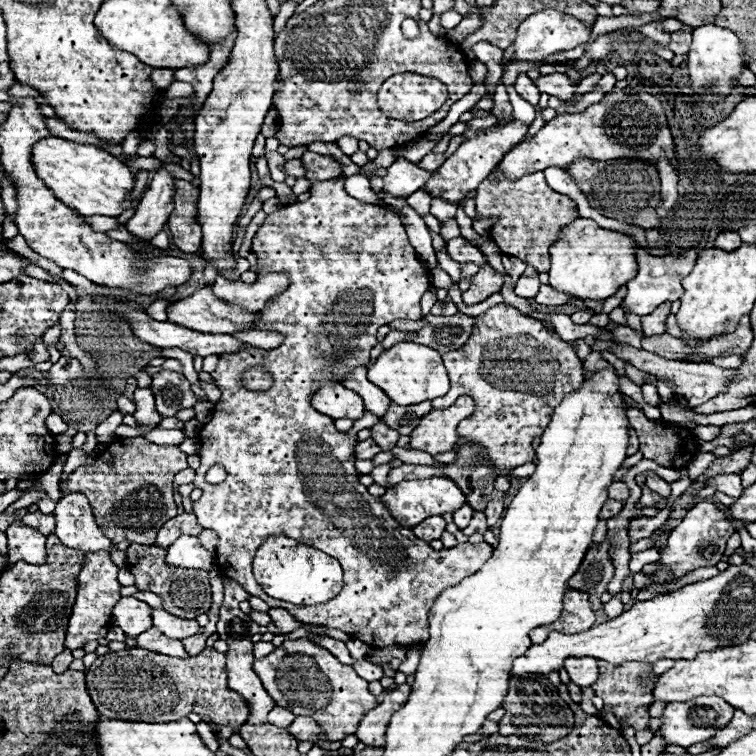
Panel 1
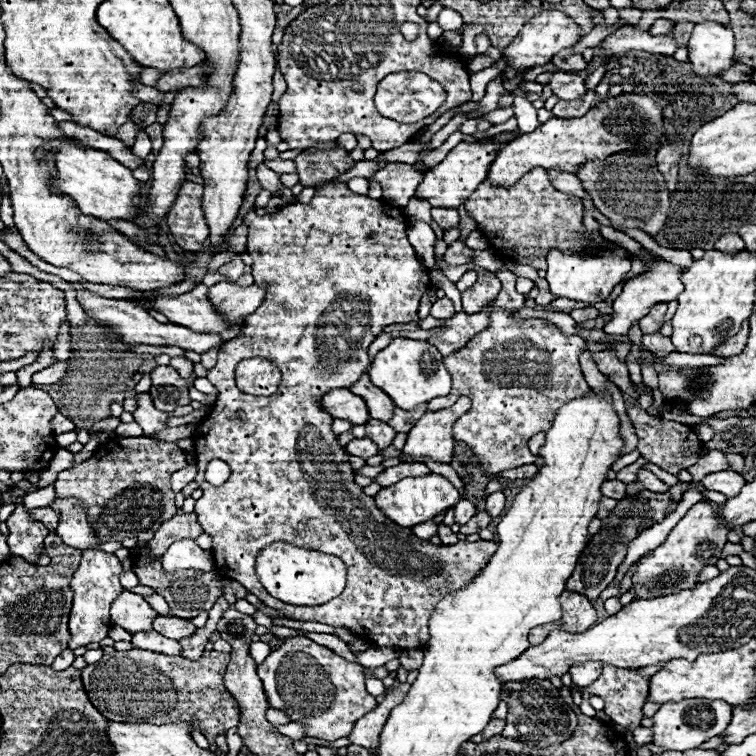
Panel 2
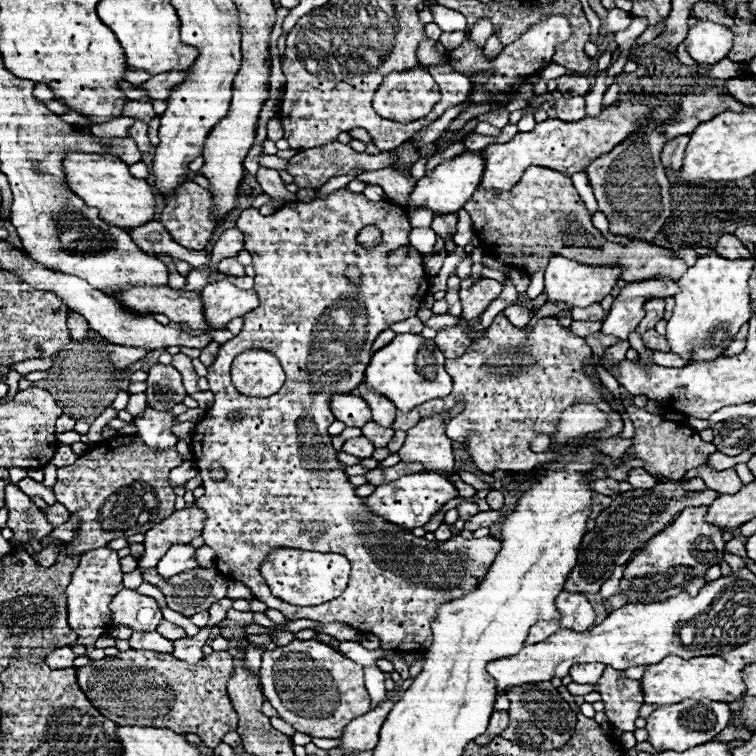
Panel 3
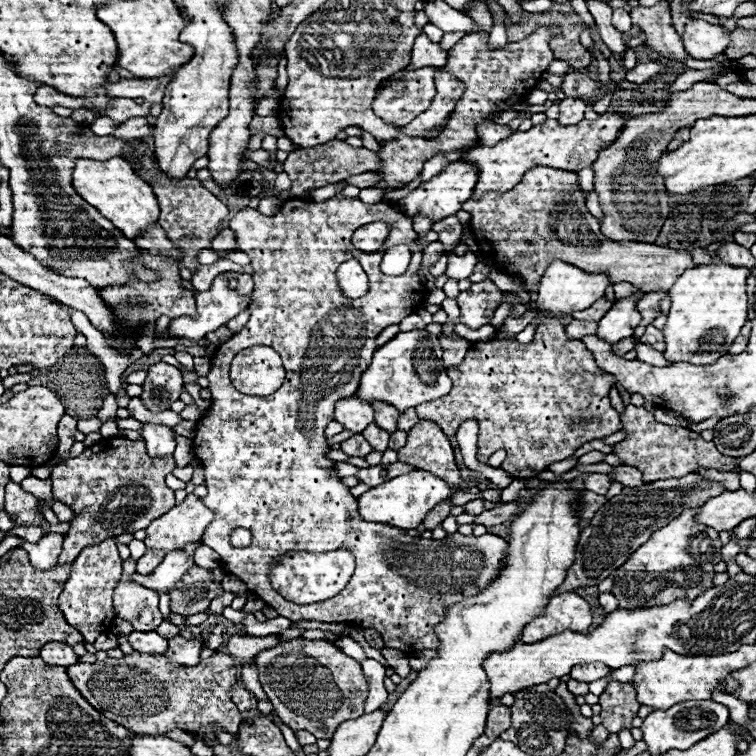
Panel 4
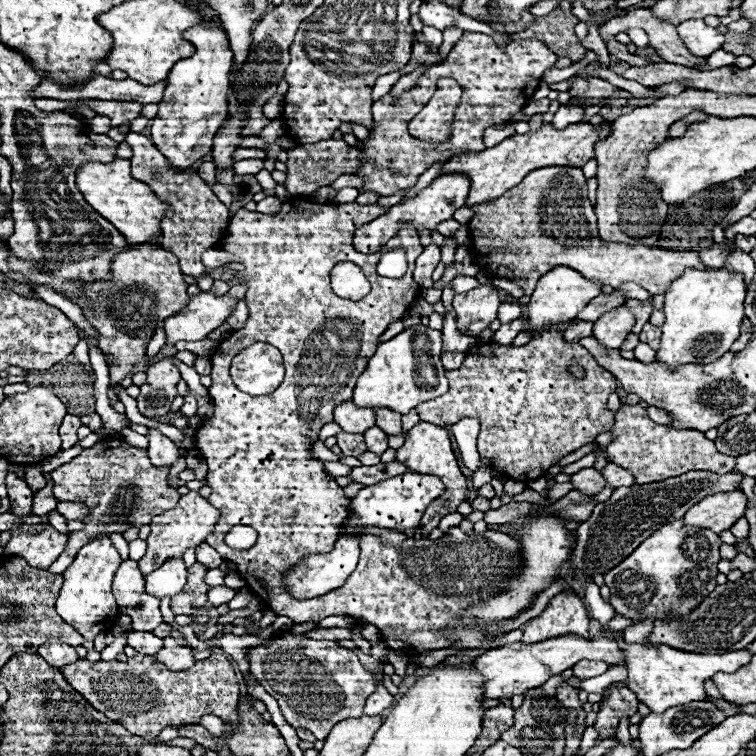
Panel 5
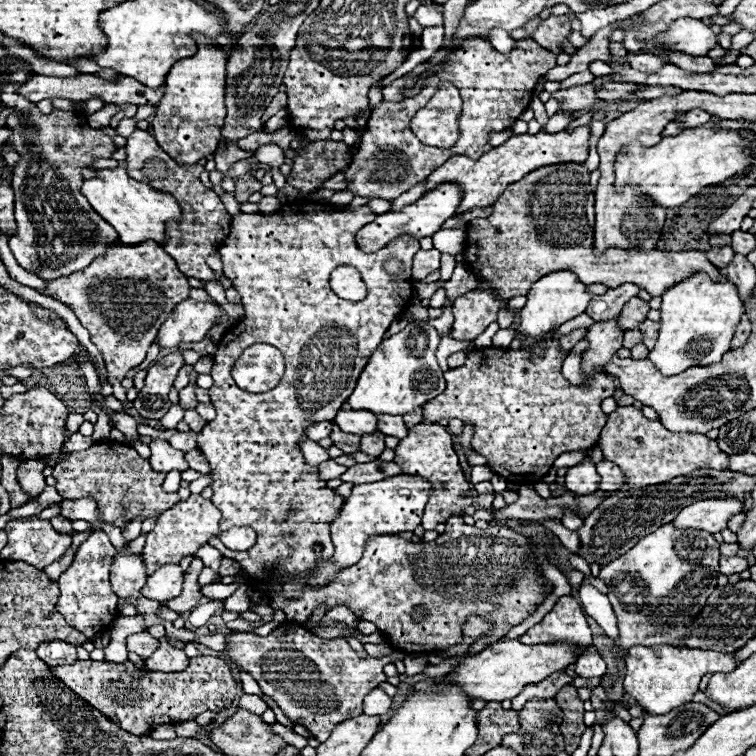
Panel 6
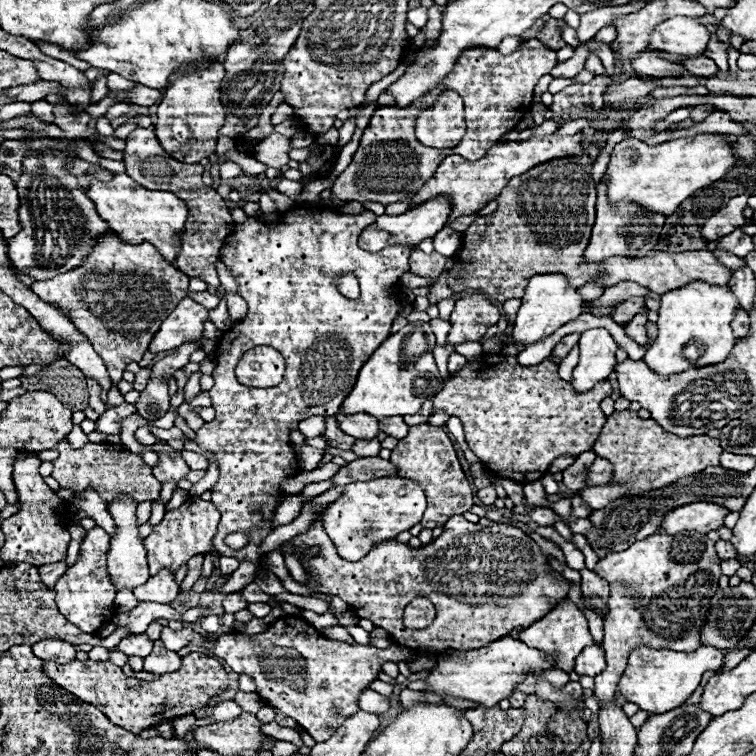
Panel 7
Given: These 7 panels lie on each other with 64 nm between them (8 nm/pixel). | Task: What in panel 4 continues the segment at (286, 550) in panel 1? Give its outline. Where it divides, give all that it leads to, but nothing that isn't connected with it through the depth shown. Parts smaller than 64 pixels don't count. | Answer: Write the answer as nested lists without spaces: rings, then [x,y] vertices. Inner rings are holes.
[[[338,548],[324,554],[292,554],[284,556],[280,564],[272,570],[272,586],[290,602],[296,604],[314,604],[336,596],[350,580],[354,572],[354,556],[346,548]]]

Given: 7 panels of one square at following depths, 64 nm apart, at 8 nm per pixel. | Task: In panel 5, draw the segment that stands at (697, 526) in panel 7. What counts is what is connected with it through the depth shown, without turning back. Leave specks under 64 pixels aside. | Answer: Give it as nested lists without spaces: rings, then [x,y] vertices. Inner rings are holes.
[[[720,492],[694,504],[684,514],[684,524],[708,528],[716,534],[728,530],[746,512],[746,496],[742,492]]]

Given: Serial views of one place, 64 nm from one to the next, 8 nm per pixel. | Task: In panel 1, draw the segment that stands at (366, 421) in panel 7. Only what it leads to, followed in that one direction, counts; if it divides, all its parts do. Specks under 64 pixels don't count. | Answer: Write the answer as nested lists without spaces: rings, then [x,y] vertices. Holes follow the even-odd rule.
[[[332,384],[332,386],[322,386],[314,396],[312,396],[312,406],[328,414],[330,418],[352,418],[358,420],[364,416],[366,408],[362,404],[362,398],[354,394],[352,390],[344,388],[342,384]]]

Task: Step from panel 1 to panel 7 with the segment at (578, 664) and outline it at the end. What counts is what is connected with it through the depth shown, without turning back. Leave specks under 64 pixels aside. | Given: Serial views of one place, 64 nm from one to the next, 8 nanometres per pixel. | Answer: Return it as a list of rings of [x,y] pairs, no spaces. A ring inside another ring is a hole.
[[[592,644],[592,646],[586,646],[586,648],[578,654],[574,672],[580,674],[580,676],[598,676],[604,668],[606,668],[604,650],[602,650],[598,644]]]

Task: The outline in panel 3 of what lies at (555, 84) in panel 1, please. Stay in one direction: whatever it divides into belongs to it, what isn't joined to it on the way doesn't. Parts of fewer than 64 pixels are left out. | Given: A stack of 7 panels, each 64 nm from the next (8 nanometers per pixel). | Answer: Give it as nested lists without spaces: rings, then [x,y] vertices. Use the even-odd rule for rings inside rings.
[[[576,72],[564,74],[564,76],[556,78],[556,80],[558,80],[558,88],[556,88],[556,90],[560,90],[564,98],[584,96],[584,94],[588,94],[590,88],[592,88],[592,80],[588,80],[588,78],[582,76],[582,74],[576,74]]]

